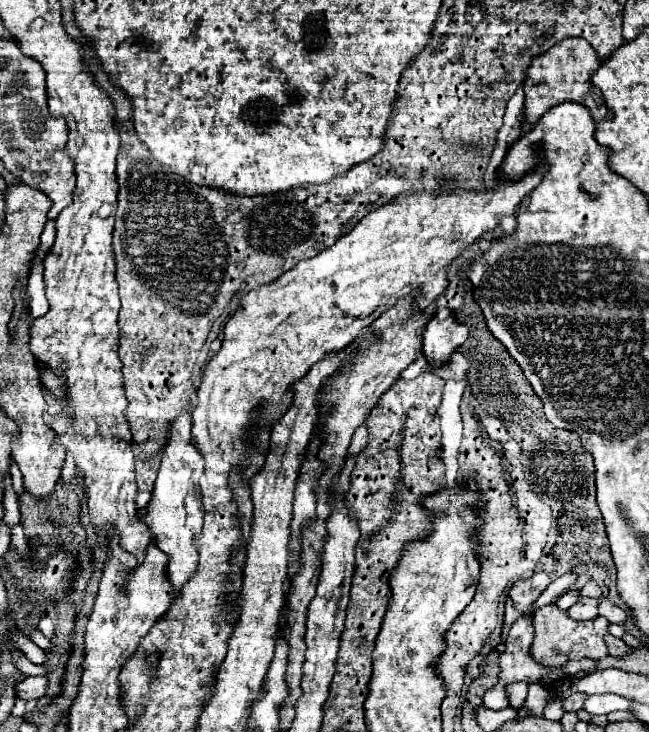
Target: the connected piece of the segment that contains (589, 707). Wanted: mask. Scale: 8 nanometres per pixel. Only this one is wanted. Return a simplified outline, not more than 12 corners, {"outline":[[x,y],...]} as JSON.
{"outline":[[592,694],[584,700],[588,714],[628,710],[632,702],[616,694]]}

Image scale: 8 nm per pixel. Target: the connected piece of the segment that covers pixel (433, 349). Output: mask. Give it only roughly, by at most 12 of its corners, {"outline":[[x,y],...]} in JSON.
{"outline":[[448,310],[426,324],[422,352],[444,362],[469,331]]}

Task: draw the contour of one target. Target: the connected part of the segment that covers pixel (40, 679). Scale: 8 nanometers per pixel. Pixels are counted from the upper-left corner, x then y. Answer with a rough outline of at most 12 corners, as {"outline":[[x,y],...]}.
{"outline":[[26,676],[18,698],[40,700],[48,694],[46,676]]}

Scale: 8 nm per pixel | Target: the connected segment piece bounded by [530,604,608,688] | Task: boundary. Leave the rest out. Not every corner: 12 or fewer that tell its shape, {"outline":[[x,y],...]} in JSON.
{"outline":[[548,604],[532,614],[530,654],[554,668],[542,680],[558,688],[562,664],[608,654],[602,616],[566,618]]}

